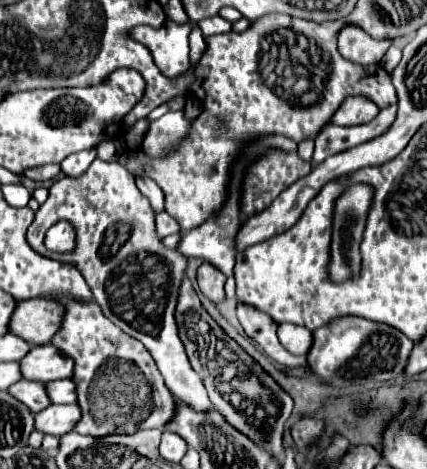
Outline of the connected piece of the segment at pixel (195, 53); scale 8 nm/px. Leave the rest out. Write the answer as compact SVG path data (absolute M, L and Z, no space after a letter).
M194 25L194 27L192 27L192 33L190 33L190 59L192 59L192 63L196 63L196 61L202 57L204 49L206 49L206 43L204 43L204 39L202 39L202 33L200 33L200 29Z

